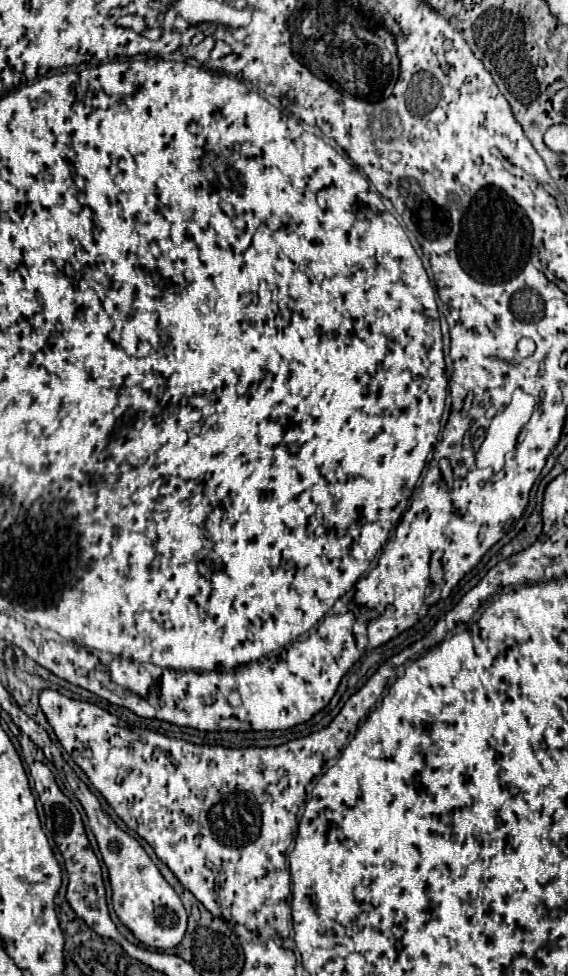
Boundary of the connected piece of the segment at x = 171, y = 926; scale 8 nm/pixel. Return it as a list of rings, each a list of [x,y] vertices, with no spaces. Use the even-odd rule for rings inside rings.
[[[80,782],[76,790],[76,798],[80,800],[88,820],[90,828],[96,836],[98,848],[102,852],[102,860],[110,874],[110,886],[112,886],[112,906],[120,922],[146,946],[168,950],[180,944],[186,932],[186,910],[182,906],[180,896],[174,892],[174,888],[164,880],[156,864],[150,860],[142,844],[120,830],[116,822],[102,812],[98,798],[90,792],[86,784]]]

